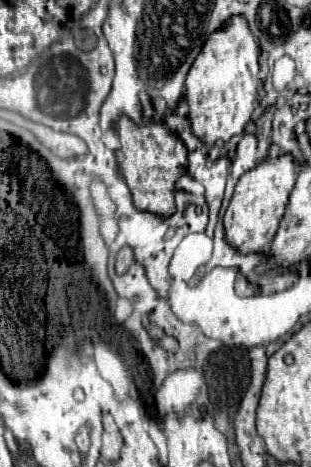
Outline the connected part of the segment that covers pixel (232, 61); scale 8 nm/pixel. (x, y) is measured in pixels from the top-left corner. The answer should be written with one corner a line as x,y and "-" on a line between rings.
243,16
231,18
223,30
217,30
211,34
211,38
207,38
185,82
185,100
189,104
191,130
201,142
229,142
233,136
241,136
245,132
257,100
259,52
259,44
255,42
255,36
251,34
247,22
243,22

